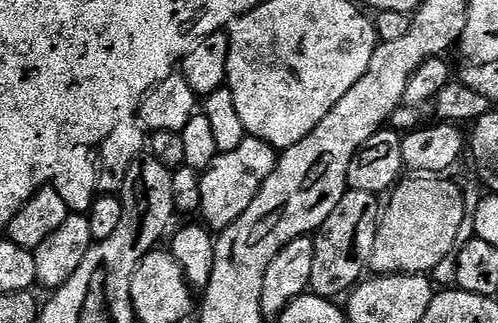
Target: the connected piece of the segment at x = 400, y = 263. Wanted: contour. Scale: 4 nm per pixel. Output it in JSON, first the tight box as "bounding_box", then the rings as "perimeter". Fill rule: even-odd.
{"bounding_box":[370,174,465,276],"perimeter":[[[415,174],[410,178],[400,179],[390,193],[389,199],[386,201],[385,207],[382,209],[379,217],[379,229],[377,230],[377,242],[373,242],[373,258],[371,259],[370,271],[375,274],[384,276],[417,276],[420,274],[434,273],[435,268],[443,261],[446,256],[452,255],[457,248],[457,234],[461,231],[461,222],[465,218],[465,198],[463,197],[463,188],[455,185],[453,181],[447,180],[451,178],[428,178],[423,174]]]}

